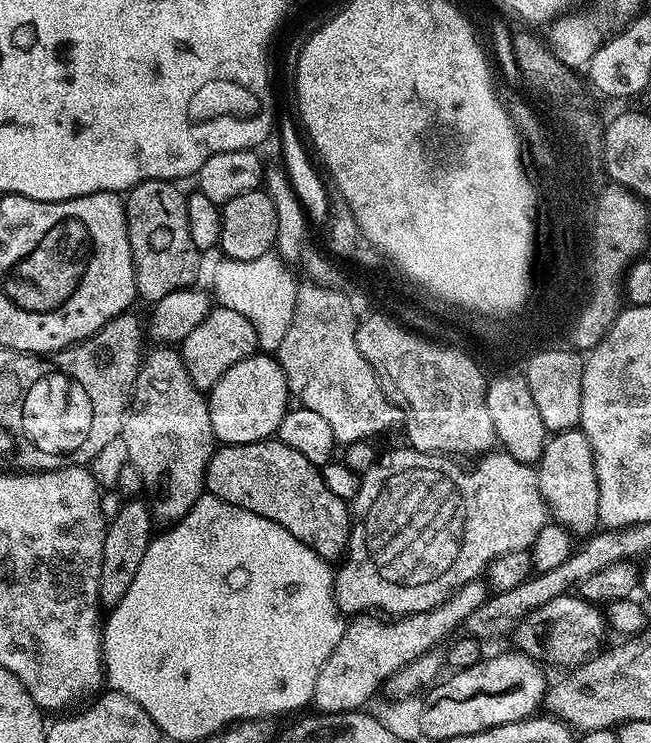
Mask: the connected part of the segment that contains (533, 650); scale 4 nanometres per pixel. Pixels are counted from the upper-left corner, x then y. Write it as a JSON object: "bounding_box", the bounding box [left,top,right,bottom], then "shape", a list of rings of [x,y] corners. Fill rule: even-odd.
{"bounding_box":[519,594,606,670],"shape":[[[576,594],[554,598],[554,602],[546,602],[546,606],[532,612],[520,625],[519,651],[539,661],[548,659],[550,663],[564,668],[560,670],[571,670],[601,651],[600,643],[604,640],[606,616],[604,612],[600,612],[603,611],[597,605]]]}

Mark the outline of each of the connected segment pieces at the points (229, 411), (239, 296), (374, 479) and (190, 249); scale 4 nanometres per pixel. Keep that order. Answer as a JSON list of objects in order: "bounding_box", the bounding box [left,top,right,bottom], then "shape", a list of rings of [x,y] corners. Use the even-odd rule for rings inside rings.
[{"bounding_box":[207,354,290,445],"shape":[[[268,354],[248,356],[242,362],[230,366],[230,370],[226,370],[226,374],[222,374],[222,378],[218,378],[216,385],[207,393],[207,398],[210,426],[214,426],[214,434],[221,445],[249,444],[275,437],[285,413],[290,408],[288,380],[280,369],[279,359]]]},{"bounding_box":[212,254,298,353],"shape":[[[276,254],[250,258],[250,262],[227,258],[221,261],[212,276],[215,299],[225,308],[238,310],[256,327],[260,348],[265,353],[279,353],[296,309],[298,282],[288,274],[289,267]]]},{"bounding_box":[332,446,550,618],"shape":[[[404,446],[401,452],[394,453],[392,460],[388,456],[381,455],[376,463],[370,466],[370,470],[366,470],[360,476],[362,498],[358,499],[364,504],[372,502],[372,508],[370,508],[372,522],[376,522],[376,518],[384,518],[386,526],[392,522],[390,524],[392,530],[386,528],[384,536],[452,536],[454,534],[458,536],[456,554],[452,562],[430,580],[424,580],[418,584],[398,582],[398,580],[386,578],[378,568],[370,552],[368,536],[355,536],[352,532],[348,539],[348,551],[339,565],[341,568],[335,569],[332,586],[332,592],[336,595],[336,605],[339,606],[341,613],[382,614],[380,612],[385,612],[385,617],[399,618],[408,616],[408,610],[425,612],[431,608],[437,608],[446,590],[453,588],[454,591],[458,591],[462,588],[462,582],[470,583],[474,580],[474,574],[482,570],[480,568],[482,564],[491,564],[504,554],[531,549],[534,538],[538,538],[544,525],[549,523],[550,508],[540,493],[536,468],[533,465],[518,462],[518,458],[514,458],[506,451],[489,450],[483,453],[477,459],[480,461],[473,468],[467,468],[464,465],[467,463],[447,454],[417,452],[408,446]]]},{"bounding_box":[124,180,202,302],"shape":[[[144,180],[141,184],[135,184],[124,200],[132,265],[136,271],[136,290],[141,301],[155,302],[166,298],[166,294],[174,294],[174,290],[191,288],[197,283],[196,271],[200,268],[202,253],[194,246],[190,238],[190,222],[186,222],[188,196],[176,188],[179,187],[170,180]]]}]

